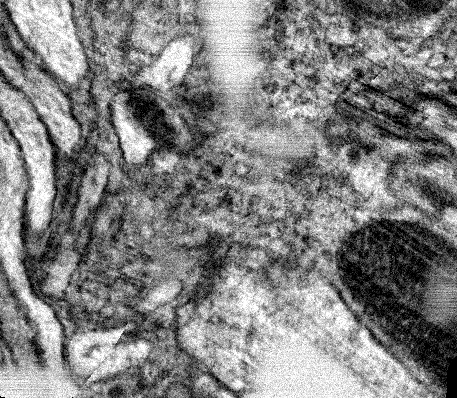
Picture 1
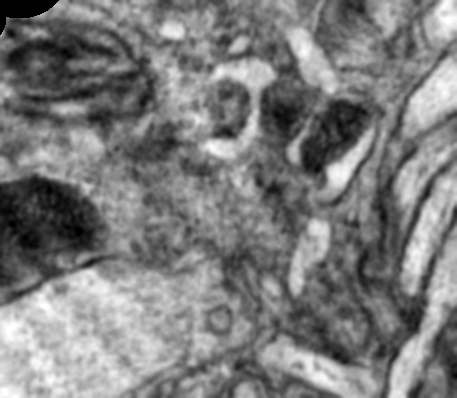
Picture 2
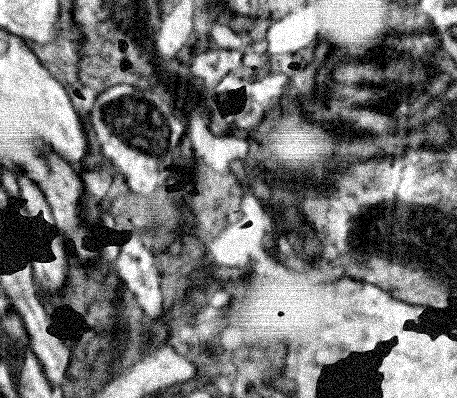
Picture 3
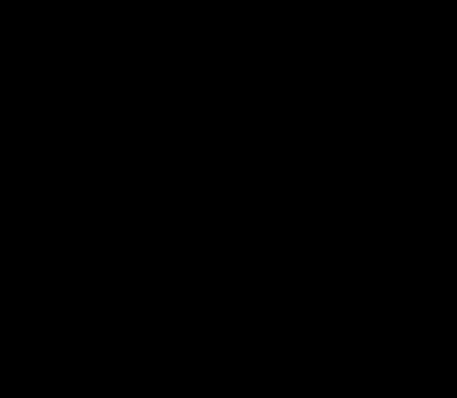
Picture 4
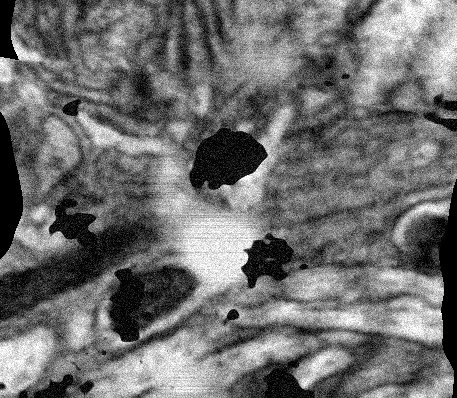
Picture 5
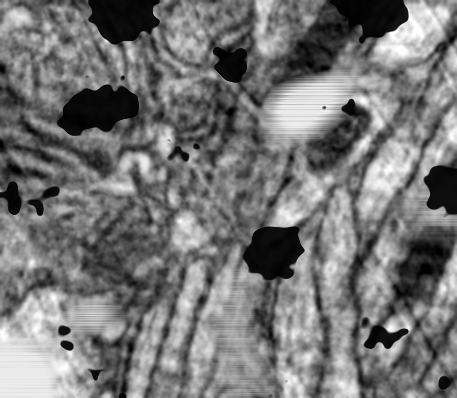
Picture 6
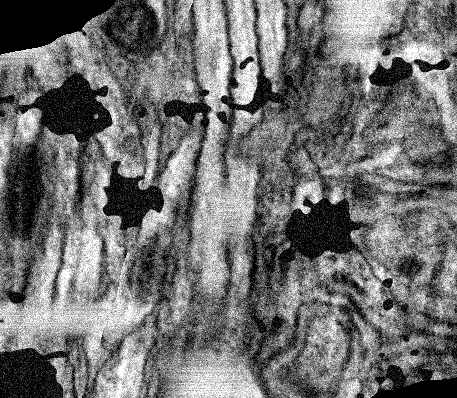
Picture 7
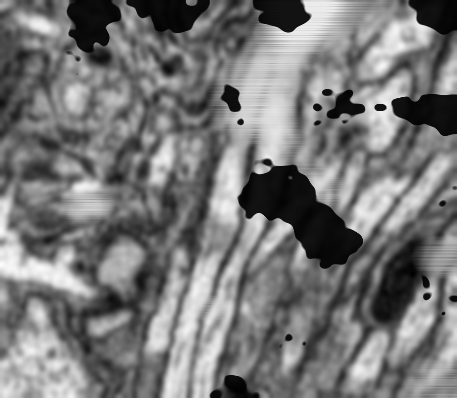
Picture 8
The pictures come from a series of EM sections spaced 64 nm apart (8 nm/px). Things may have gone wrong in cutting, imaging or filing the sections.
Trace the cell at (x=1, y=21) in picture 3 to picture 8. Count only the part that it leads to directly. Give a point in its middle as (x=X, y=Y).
(x=409, y=34)

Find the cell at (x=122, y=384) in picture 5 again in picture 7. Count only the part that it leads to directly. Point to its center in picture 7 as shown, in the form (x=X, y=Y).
(x=80, y=271)

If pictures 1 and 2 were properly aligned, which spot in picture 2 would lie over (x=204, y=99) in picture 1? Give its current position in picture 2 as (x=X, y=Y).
(x=281, y=105)

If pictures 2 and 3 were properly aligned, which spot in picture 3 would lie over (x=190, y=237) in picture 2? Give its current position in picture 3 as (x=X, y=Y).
(x=272, y=248)

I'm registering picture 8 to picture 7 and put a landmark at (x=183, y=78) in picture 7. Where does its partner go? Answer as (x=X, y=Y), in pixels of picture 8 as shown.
(x=245, y=318)

